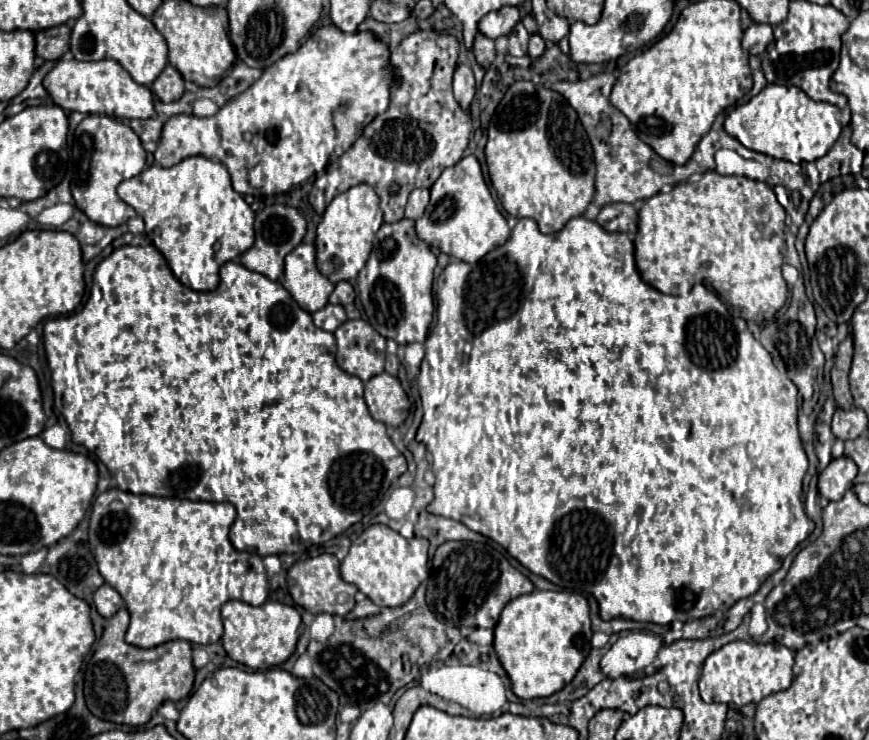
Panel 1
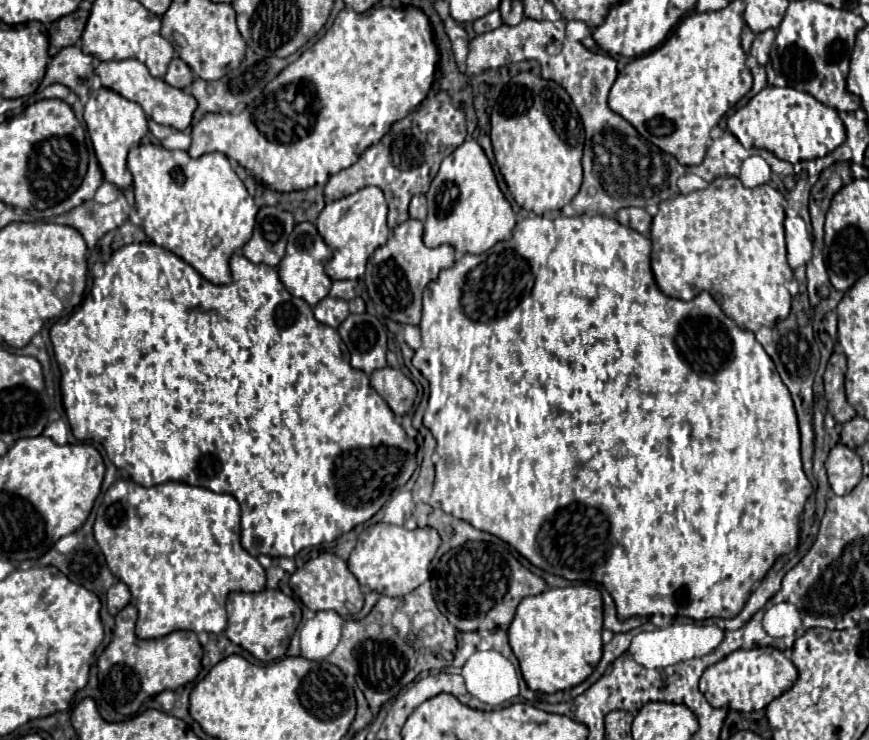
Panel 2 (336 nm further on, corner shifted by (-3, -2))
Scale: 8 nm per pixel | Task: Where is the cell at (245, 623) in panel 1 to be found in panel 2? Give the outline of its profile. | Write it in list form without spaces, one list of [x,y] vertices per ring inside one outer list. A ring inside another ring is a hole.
[[[262,590],[258,594],[232,592],[226,602],[228,626],[224,634],[240,648],[262,662],[274,662],[286,656],[292,634],[296,632],[302,612],[300,606],[280,590]]]

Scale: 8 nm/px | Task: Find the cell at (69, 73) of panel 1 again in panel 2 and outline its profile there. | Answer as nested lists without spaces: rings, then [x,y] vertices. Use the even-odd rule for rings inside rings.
[[[138,60],[100,62],[94,68],[94,74],[100,78],[100,82],[102,82],[104,88],[114,90],[116,94],[124,96],[126,100],[140,104],[148,118],[156,116],[154,110],[158,110],[158,124],[166,124],[166,126],[172,126],[176,130],[184,130],[184,128],[190,126],[192,114],[196,110],[196,100],[192,98],[192,94],[186,92],[186,90],[178,90],[178,88],[168,86],[162,78],[152,78],[150,72],[148,72],[148,68],[142,62],[138,62]]]

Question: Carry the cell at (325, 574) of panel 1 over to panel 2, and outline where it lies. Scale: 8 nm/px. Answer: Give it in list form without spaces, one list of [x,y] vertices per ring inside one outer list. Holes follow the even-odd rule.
[[[320,554],[314,560],[308,560],[302,568],[298,568],[290,576],[290,588],[292,592],[302,600],[304,606],[310,610],[334,610],[342,618],[348,618],[352,614],[358,614],[364,606],[364,594],[360,592],[360,584],[354,578],[354,574],[348,570],[346,560],[338,558],[336,554]]]

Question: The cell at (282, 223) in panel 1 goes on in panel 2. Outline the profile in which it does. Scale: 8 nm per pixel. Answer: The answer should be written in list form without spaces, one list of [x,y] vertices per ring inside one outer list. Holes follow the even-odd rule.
[[[276,206],[258,210],[252,238],[244,246],[244,256],[254,264],[276,268],[286,252],[286,242],[294,230],[294,216]]]

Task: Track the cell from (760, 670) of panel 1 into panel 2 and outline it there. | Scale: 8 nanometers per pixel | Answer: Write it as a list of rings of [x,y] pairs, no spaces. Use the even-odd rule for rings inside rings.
[[[776,648],[734,650],[720,662],[708,666],[700,678],[700,692],[714,708],[732,708],[752,712],[766,708],[774,698],[784,694],[798,678],[798,670],[784,652]]]

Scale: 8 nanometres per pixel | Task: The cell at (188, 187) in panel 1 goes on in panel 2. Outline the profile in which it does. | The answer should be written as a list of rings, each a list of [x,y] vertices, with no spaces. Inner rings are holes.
[[[140,144],[134,146],[128,154],[128,170],[134,178],[136,212],[142,218],[142,230],[146,232],[146,236],[154,244],[180,256],[184,262],[196,268],[200,276],[208,282],[230,284],[232,278],[228,260],[238,248],[242,248],[252,238],[258,208],[252,196],[246,192],[242,180],[232,170],[228,158],[220,152],[212,152],[194,160],[188,156],[188,152],[164,150],[156,144]]]

